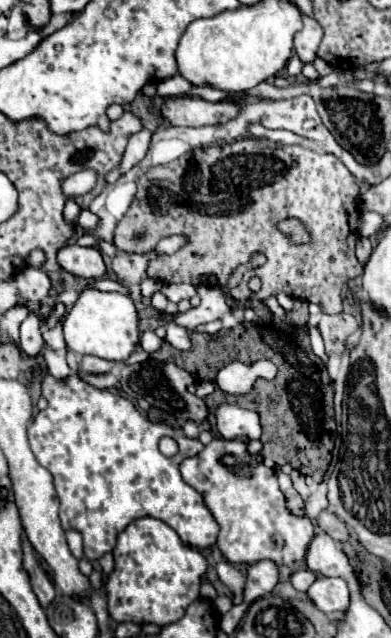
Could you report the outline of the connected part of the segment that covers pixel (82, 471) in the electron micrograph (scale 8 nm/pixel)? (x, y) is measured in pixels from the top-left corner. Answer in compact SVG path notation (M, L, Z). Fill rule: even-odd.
M42 370L42 396L48 400L48 408L38 412L28 428L30 446L36 460L54 476L54 486L60 500L62 528L76 530L82 534L84 558L94 562L106 552L112 552L116 536L132 520L142 516L152 516L166 522L170 528L178 532L182 542L188 546L208 548L216 542L218 536L216 520L206 508L202 496L192 486L188 486L178 472L178 466L184 458L202 452L204 444L198 438L186 438L186 436L182 438L180 430L174 430L160 422L150 422L134 408L134 404L128 398L112 394L110 390L98 390L82 382L74 374L68 376L66 380L58 380L48 370ZM164 436L174 438L180 448L178 454L172 458L166 458L158 450L158 442Z

